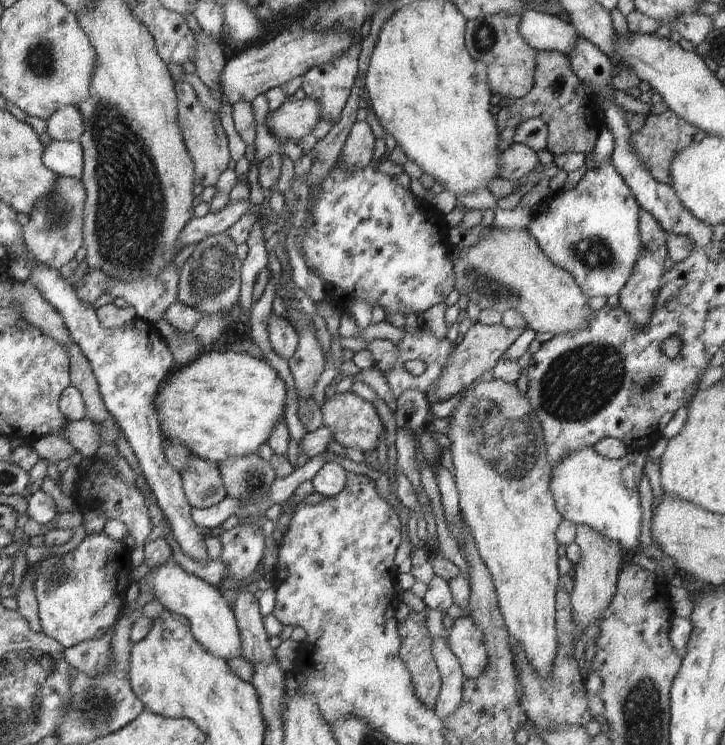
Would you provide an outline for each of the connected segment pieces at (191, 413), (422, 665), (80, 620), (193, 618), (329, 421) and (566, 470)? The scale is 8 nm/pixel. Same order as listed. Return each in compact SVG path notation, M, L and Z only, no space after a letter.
M226 348L221 352L201 354L200 358L196 358L188 366L182 366L180 370L174 369L161 382L154 398L154 406L164 441L182 444L194 456L220 464L234 456L259 454L259 447L268 442L268 436L276 422L285 420L286 399L287 391L283 380L266 359L261 360Z
M410 610L405 621L397 621L396 624L398 624L398 636L402 640L400 650L398 650L398 658L404 662L406 670L410 672L412 684L414 684L414 694L426 708L434 708L438 694L440 694L442 680L440 680L440 672L438 672L438 666L432 656L433 637L426 627L426 616L422 612Z
M103 532L86 534L77 548L61 556L62 567L65 568L68 578L66 582L58 584L56 588L42 587L42 570L38 570L34 576L34 594L38 600L39 620L42 633L56 640L64 649L77 646L79 643L92 638L100 638L108 632L108 628L116 622L116 618L123 612L126 606L126 594L133 582L131 573L132 550L122 541L112 540Z
M171 560L158 566L148 576L146 590L164 606L164 609L180 614L187 619L190 634L202 646L202 650L210 652L216 658L222 658L224 662L242 657L242 638L238 631L235 615L218 588L211 586L194 574L188 574Z
M348 391L345 394L334 394L331 399L328 398L321 410L324 426L332 430L335 441L344 448L358 448L363 454L377 450L379 438L384 435L385 428L372 403Z
M592 447L570 452L558 466L551 470L550 494L554 496L556 510L562 519L586 524L602 536L618 542L627 558L640 550L642 508L639 483L643 474L647 452L630 451L621 460L606 459L596 454Z

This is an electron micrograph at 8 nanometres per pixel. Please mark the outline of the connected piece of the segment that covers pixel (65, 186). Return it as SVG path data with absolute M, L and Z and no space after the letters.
M56 178L54 190L38 198L32 212L28 215L30 222L22 227L24 232L24 244L28 251L41 264L49 268L57 269L68 264L76 256L76 252L82 247L83 211L86 201L86 192L82 184L74 178Z

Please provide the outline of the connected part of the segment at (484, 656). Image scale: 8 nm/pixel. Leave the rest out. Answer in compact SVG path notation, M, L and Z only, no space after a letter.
M461 617L454 620L454 625L449 629L448 647L458 658L464 679L476 679L484 674L488 668L488 650L486 650L486 640L482 630L474 624L469 617Z

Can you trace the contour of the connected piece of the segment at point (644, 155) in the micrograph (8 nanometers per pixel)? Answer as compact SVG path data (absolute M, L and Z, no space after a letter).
M668 110L664 114L649 115L642 129L632 132L632 142L634 142L632 146L636 148L636 152L642 158L642 164L648 168L648 172L654 176L654 179L671 187L670 164L676 158L676 154L680 154L690 144L701 142L706 136L706 132L700 131L700 128L692 126L680 118L678 114Z

